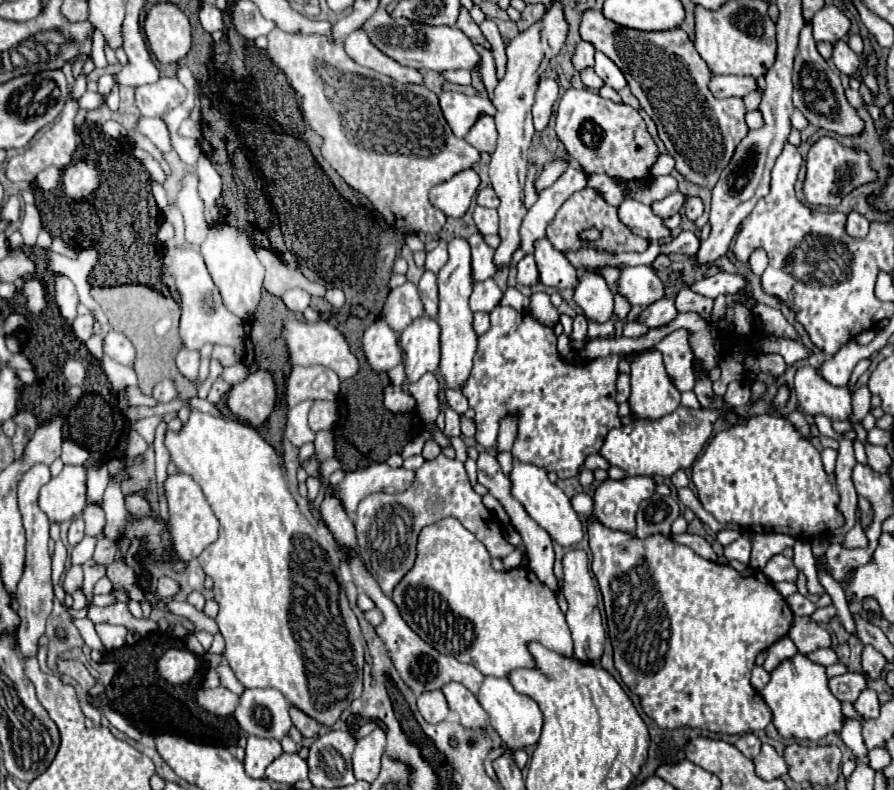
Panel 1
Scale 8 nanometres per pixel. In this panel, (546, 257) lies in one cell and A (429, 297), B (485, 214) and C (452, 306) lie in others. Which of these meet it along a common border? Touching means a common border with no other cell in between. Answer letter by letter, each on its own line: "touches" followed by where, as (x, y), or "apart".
A: apart
B: apart
C: apart

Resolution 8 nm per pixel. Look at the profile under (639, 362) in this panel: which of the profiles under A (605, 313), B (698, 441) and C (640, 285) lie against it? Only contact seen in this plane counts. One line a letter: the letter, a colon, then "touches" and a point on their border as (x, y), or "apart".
A: apart
B: touches (660, 417)
C: apart

